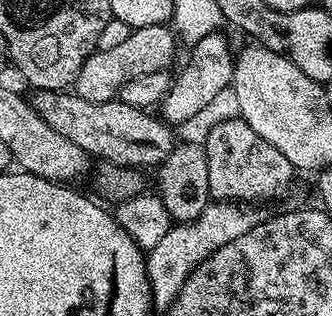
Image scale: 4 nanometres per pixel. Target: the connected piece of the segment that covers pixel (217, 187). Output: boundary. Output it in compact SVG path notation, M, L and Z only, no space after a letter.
M240 115L217 121L203 138L207 155L207 179L210 194L218 201L246 203L256 197L273 197L289 185L295 168L286 156L267 143Z

